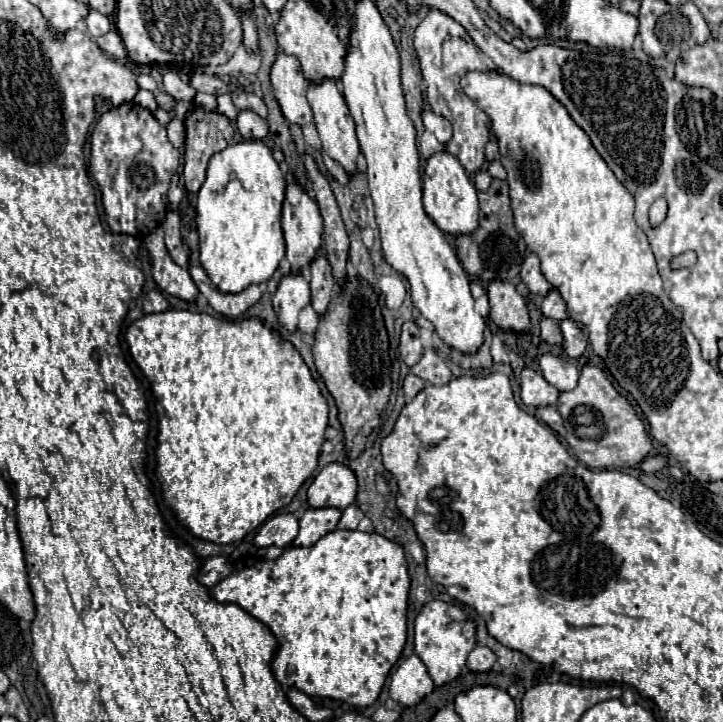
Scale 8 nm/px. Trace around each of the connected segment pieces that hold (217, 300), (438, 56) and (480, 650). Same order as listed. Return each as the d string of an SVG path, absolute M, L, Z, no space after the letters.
M190 267L190 275L192 275L194 283L200 287L200 293L208 299L210 307L226 317L240 317L262 295L258 285L250 285L250 287L246 287L246 291L240 291L240 293L222 293L222 291L218 291L218 287L208 283L210 277L206 275L206 271L202 267Z
M430 9L424 21L418 25L414 47L426 81L426 99L430 103L430 109L436 115L446 117L454 127L454 135L450 143L446 143L446 151L452 153L468 173L474 173L484 163L484 145L490 139L490 119L482 109L478 109L472 99L462 93L460 77L468 71L486 71L488 67L482 63L478 47L474 41L470 41L466 29L438 9Z
M476 645L468 655L468 669L470 671L490 671L496 663L496 655L482 645Z

